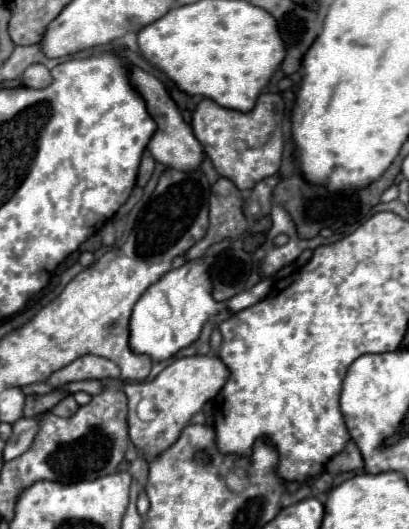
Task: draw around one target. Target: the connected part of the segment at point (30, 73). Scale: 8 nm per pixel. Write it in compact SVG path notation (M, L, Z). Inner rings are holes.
M33 63L25 69L21 79L23 79L23 85L33 87L33 89L47 87L47 83L51 83L51 71L43 63Z

